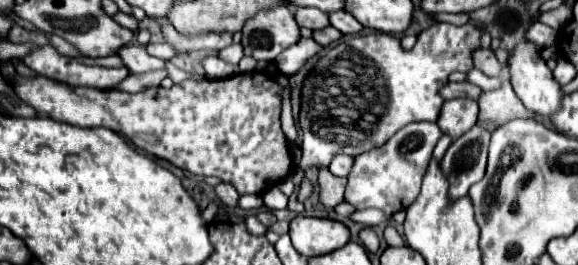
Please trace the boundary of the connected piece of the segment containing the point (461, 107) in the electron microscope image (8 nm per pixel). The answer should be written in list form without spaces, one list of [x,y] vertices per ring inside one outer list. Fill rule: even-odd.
[[[456,99],[456,101],[446,101],[442,105],[440,117],[438,117],[438,127],[442,133],[450,135],[452,139],[458,139],[468,131],[468,127],[474,127],[478,119],[478,101],[476,99]]]

